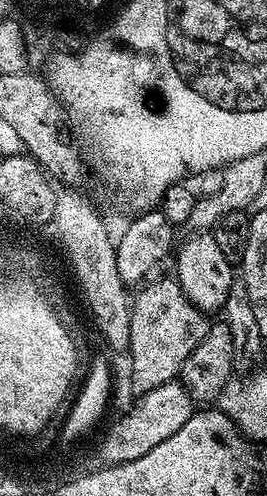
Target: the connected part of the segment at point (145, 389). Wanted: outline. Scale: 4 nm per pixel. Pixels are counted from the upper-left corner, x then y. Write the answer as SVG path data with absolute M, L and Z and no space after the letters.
M167 278L160 282L148 281L148 286L136 298L134 295L130 303L129 344L126 353L131 354L131 386L139 396L148 394L161 384L176 381L185 360L189 360L193 348L205 340L209 329L208 315L192 305L178 282Z

